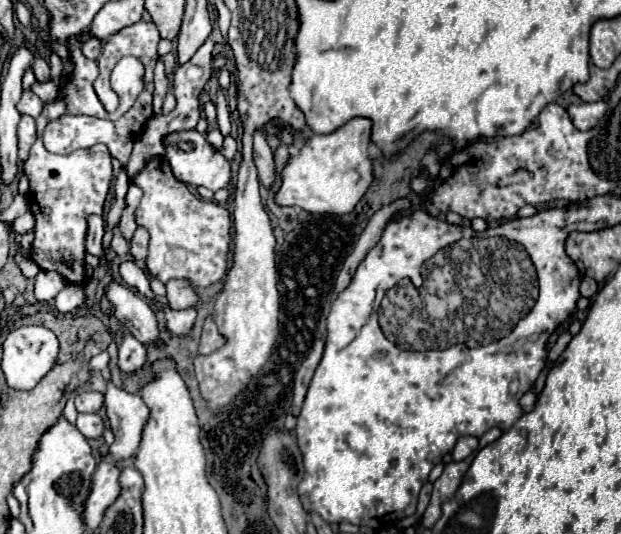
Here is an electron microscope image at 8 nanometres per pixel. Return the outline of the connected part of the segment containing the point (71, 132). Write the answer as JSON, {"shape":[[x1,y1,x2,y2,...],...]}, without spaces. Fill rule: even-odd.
{"shape":[[144,67,144,91,142,95,138,95,136,105,130,107,130,111,126,111,118,121,100,121,96,117,76,117,76,115,64,115,56,121,52,121,42,135,44,147,50,153,60,153,60,155,68,155,77,149,87,149,95,143,132,143,136,141,136,137,140,135,140,131,144,129,146,121,152,117,152,93,154,93,154,83,152,83,152,73,154,67]]}

